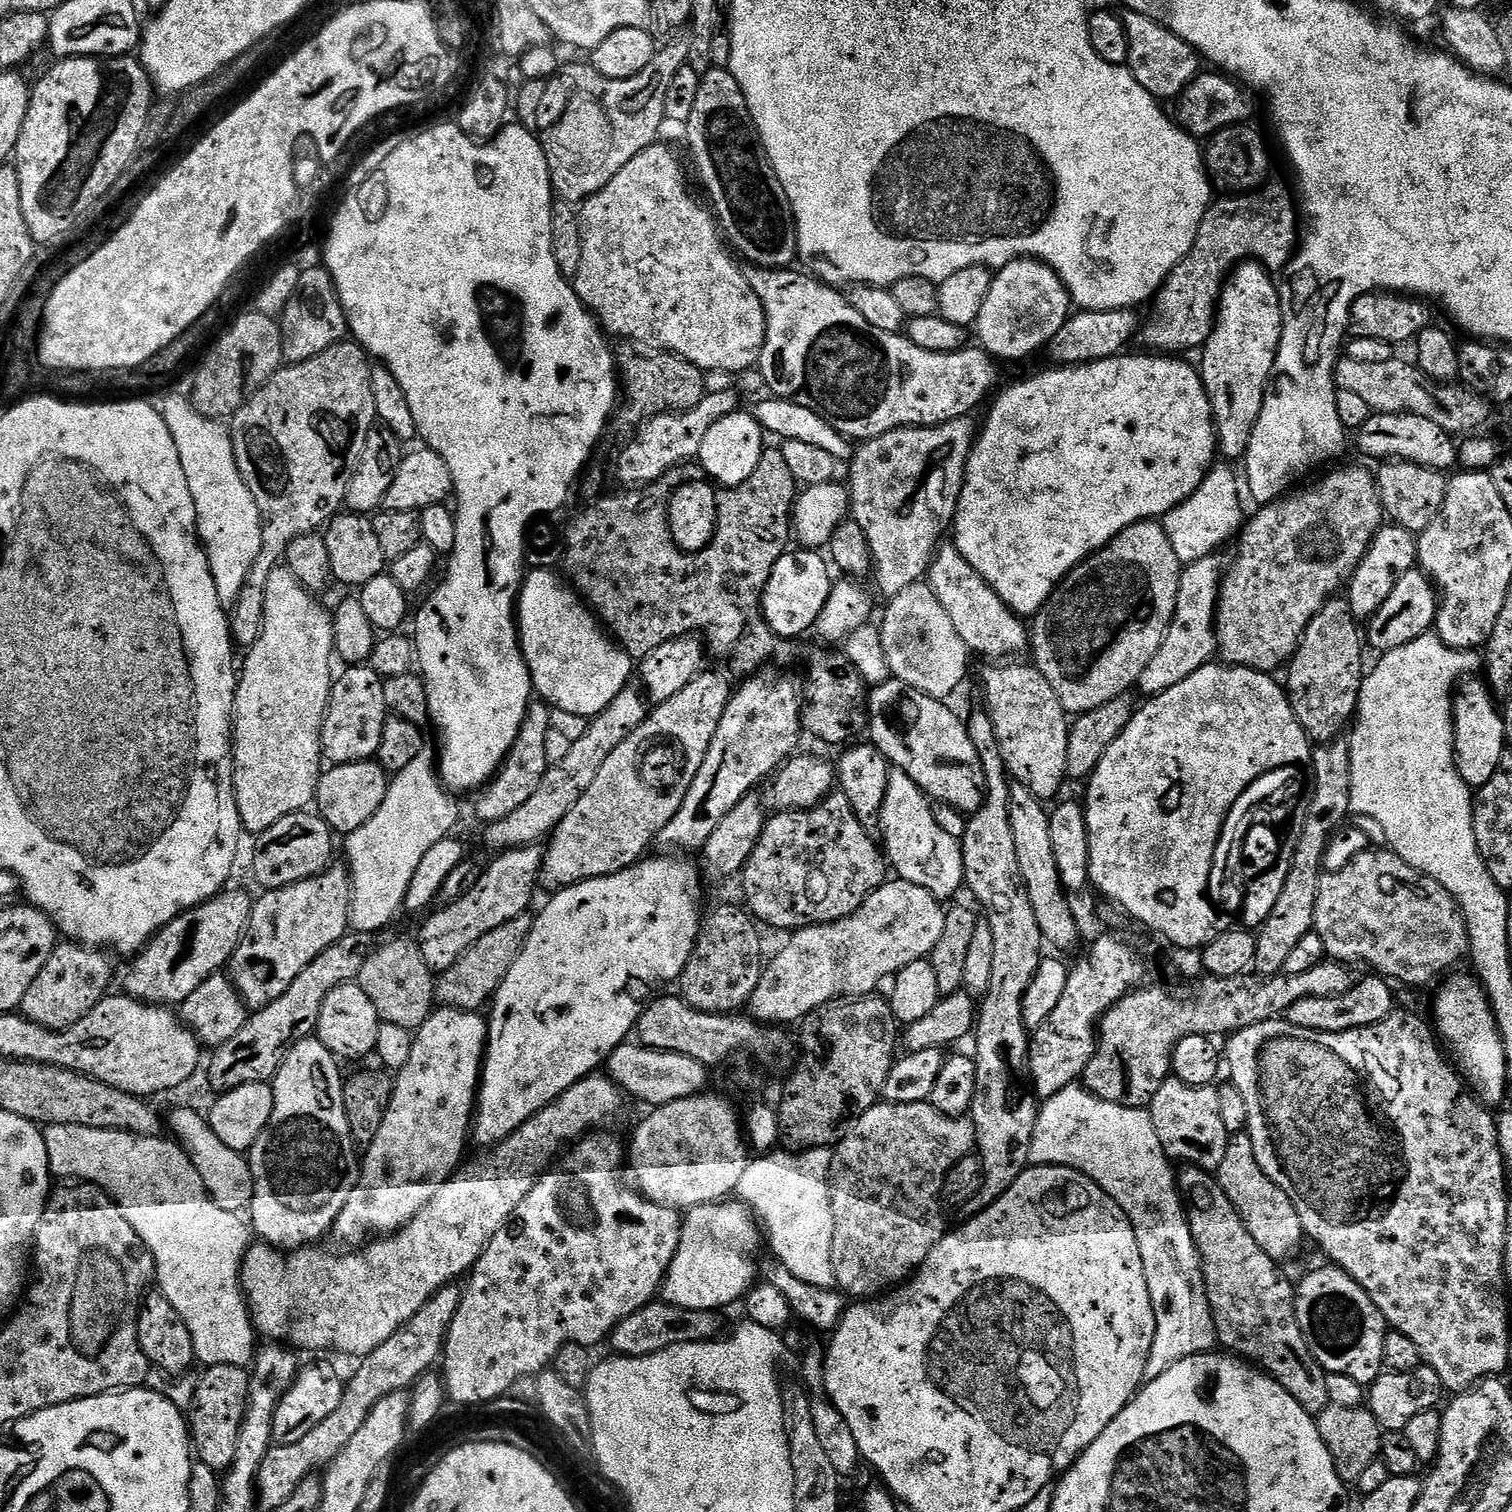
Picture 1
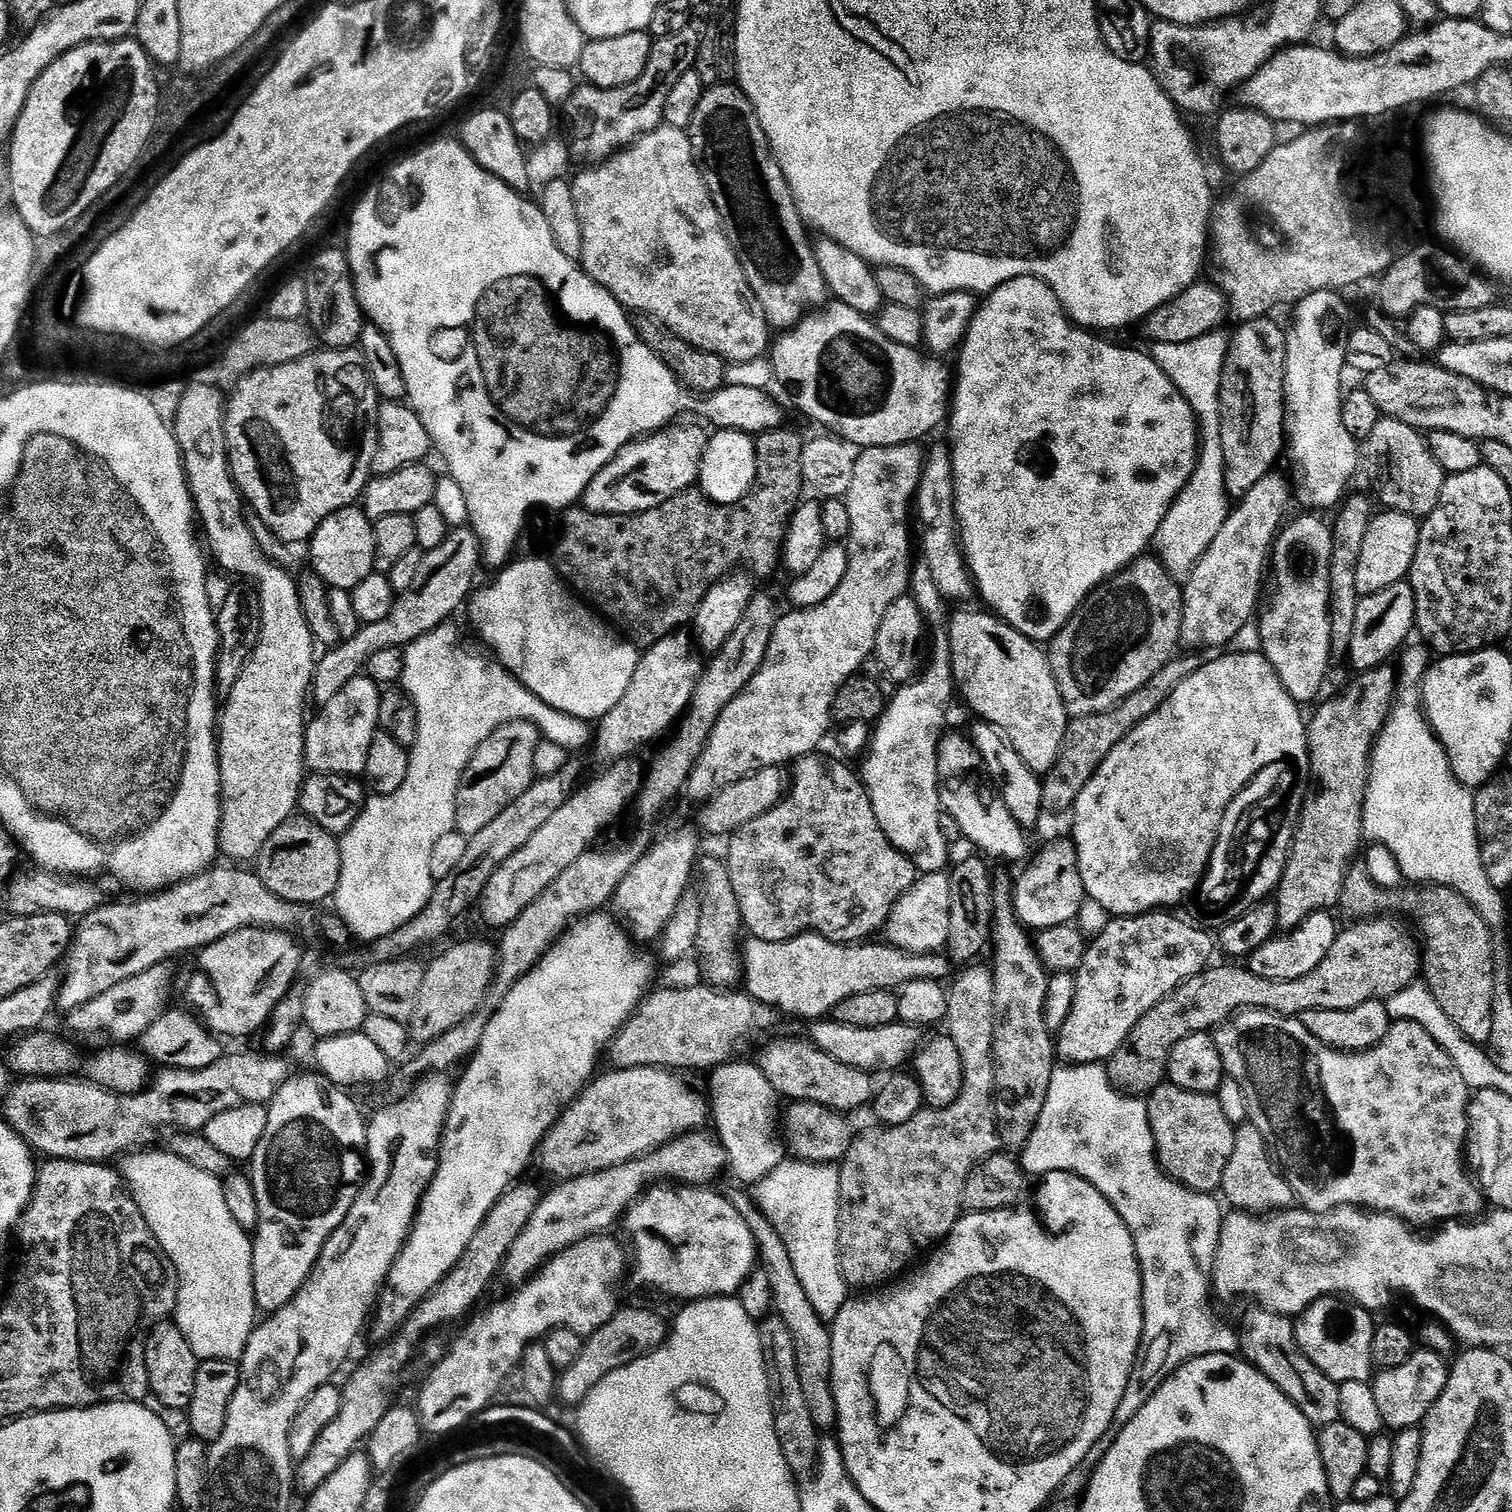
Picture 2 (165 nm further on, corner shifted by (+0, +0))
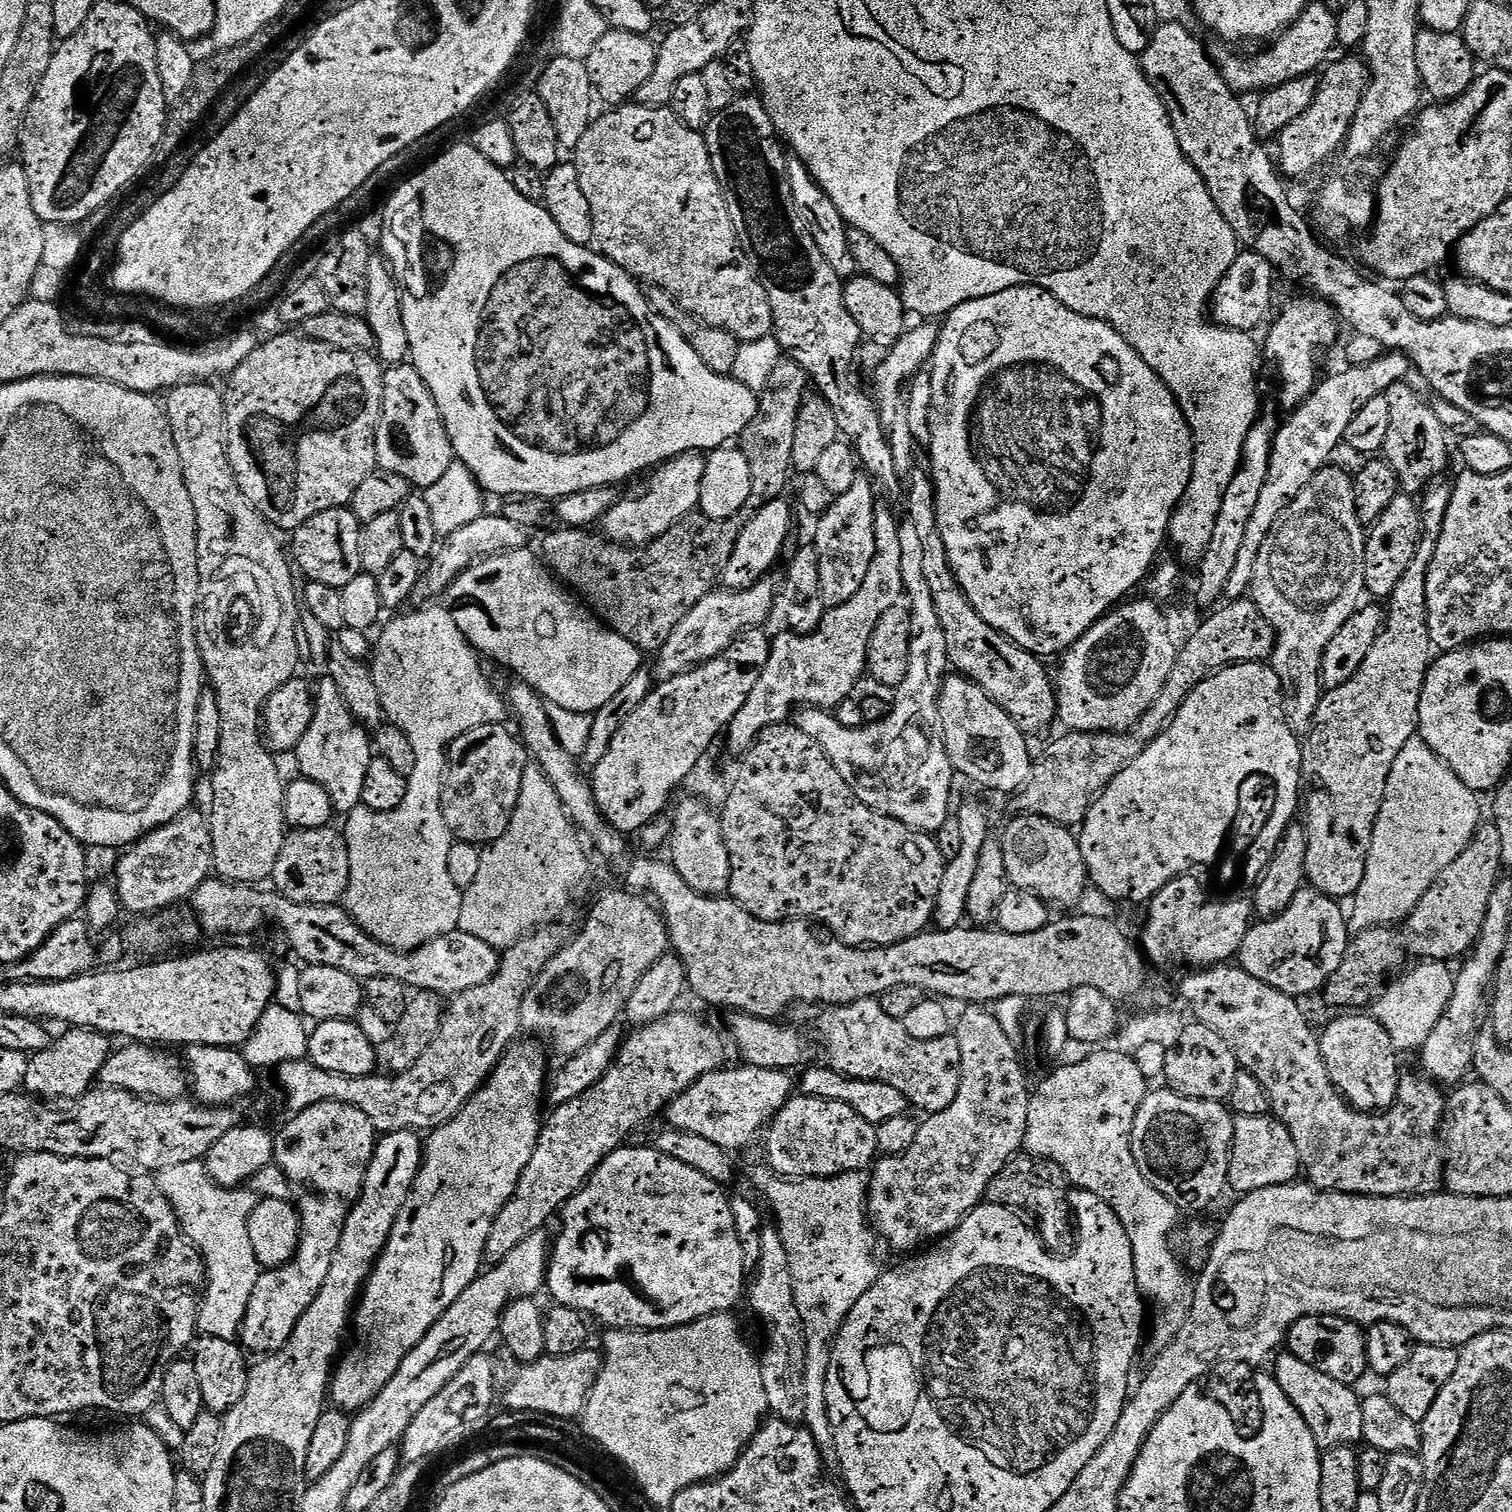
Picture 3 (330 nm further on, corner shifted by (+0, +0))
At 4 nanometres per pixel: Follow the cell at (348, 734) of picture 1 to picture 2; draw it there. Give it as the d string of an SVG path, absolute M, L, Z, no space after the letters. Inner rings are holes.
M367 674L348 680L330 702L319 709L316 717L309 719L304 733L304 762L313 773L329 776L363 777L366 757L370 754L370 742L380 728L378 706L381 685Z

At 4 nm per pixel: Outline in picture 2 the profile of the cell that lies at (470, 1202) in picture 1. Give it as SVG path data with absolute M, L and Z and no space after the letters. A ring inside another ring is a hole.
M621 1068L619 1070L608 1070L608 1073L605 1074L605 1076L597 1075L595 1079L591 1081L585 1087L584 1091L580 1093L579 1096L576 1097L575 1100L572 1101L571 1105L567 1108L565 1108L564 1113L560 1115L560 1119L557 1120L556 1125L553 1126L548 1131L548 1135L544 1138L544 1143L542 1145L542 1156L544 1152L544 1160L546 1163L548 1163L548 1168L550 1171L553 1172L554 1175L556 1175L556 1178L571 1178L573 1176L585 1176L586 1174L590 1174L591 1172L601 1172L602 1170L606 1170L607 1168L612 1168L616 1164L625 1164L626 1162L630 1162L631 1160L639 1160L641 1156L646 1156L650 1152L656 1152L658 1149L662 1147L663 1144L669 1144L671 1140L677 1140L678 1137L684 1136L687 1134L687 1132L699 1132L701 1129L705 1127L704 1123L708 1122L710 1120L710 1100L709 1097L706 1095L706 1097L703 1096L702 1093L699 1092L696 1088L691 1088L690 1085L687 1084L686 1081L683 1080L683 1075L677 1074L675 1071L669 1070L667 1068Z

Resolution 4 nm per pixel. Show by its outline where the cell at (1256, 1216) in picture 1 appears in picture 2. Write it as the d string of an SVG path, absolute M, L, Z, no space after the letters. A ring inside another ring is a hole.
M1250 1122L1236 1128L1234 1154L1230 1154L1230 1162L1226 1162L1226 1174L1222 1178L1219 1191L1224 1192L1223 1199L1228 1199L1232 1203L1231 1207L1236 1210L1288 1210L1297 1203L1295 1190L1274 1163L1274 1157L1262 1134Z

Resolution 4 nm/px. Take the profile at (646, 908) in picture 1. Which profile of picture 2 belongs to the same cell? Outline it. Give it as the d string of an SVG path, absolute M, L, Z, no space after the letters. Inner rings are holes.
M599 911L577 920L552 945L552 949L539 960L535 968L531 968L513 988L509 988L503 993L504 1001L497 1006L496 1013L489 1018L488 1024L486 1020L483 1025L484 1033L480 1039L480 1047L472 1053L467 1061L466 1067L463 1069L463 1071L465 1070L464 1077L458 1082L455 1081L454 1084L452 1105L448 1111L448 1120L444 1123L444 1134L440 1138L440 1158L436 1161L436 1177L432 1179L432 1184L420 1201L420 1210L416 1214L412 1231L408 1233L408 1239L404 1241L404 1248L400 1252L400 1256L394 1262L391 1270L388 1271L388 1283L381 1291L378 1307L374 1312L374 1324L376 1320L378 1341L387 1341L399 1329L400 1325L412 1315L412 1309L418 1307L424 1298L444 1281L446 1276L450 1274L450 1270L454 1270L454 1266L460 1263L462 1254L470 1246L470 1238L474 1238L474 1234L478 1234L486 1214L490 1214L490 1210L499 1202L500 1197L523 1177L520 1175L527 1170L532 1155L535 1152L537 1155L538 1149L544 1143L545 1136L548 1135L548 1131L556 1125L565 1108L571 1105L572 1101L584 1091L586 1085L593 1079L594 1073L597 1071L597 1069L595 1070L596 1063L602 1060L608 1045L612 1043L621 1026L632 1017L632 1013L635 1012L636 1007L640 1005L640 1001L644 999L649 991L650 985L648 983L652 980L651 962L639 960L632 950L634 946L628 934L621 927L618 927L617 921L611 915L609 915L610 917L604 915L603 911Z

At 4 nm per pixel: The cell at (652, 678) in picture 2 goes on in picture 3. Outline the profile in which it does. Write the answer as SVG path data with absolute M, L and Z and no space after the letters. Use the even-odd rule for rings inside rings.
M765 578L744 591L716 590L702 598L702 602L698 602L698 606L694 606L690 614L682 618L682 622L678 622L674 634L670 634L670 638L660 648L655 657L655 679L663 682L676 676L684 676L692 669L719 656L731 646L732 641L737 639L741 632L763 625L763 620L768 615L773 615L774 601L778 593L770 581L771 579Z

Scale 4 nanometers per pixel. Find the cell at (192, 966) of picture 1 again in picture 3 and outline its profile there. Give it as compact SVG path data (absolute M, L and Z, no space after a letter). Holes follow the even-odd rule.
M91 1030L65 1032L68 1033L61 1040L60 1038L53 1039L48 1048L35 1053L29 1059L26 1078L22 1085L25 1093L36 1098L43 1098L48 1102L71 1102L80 1099L97 1083L102 1066L114 1051L113 1041L103 1032Z

